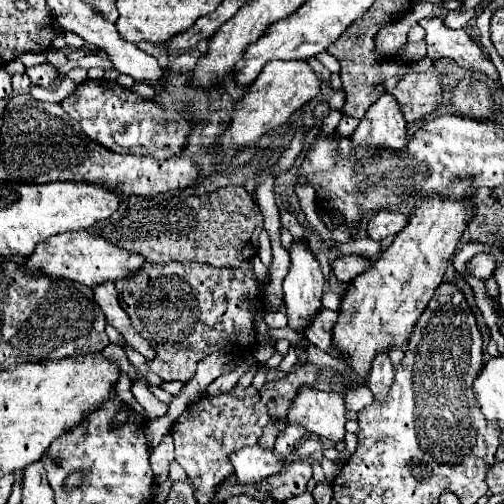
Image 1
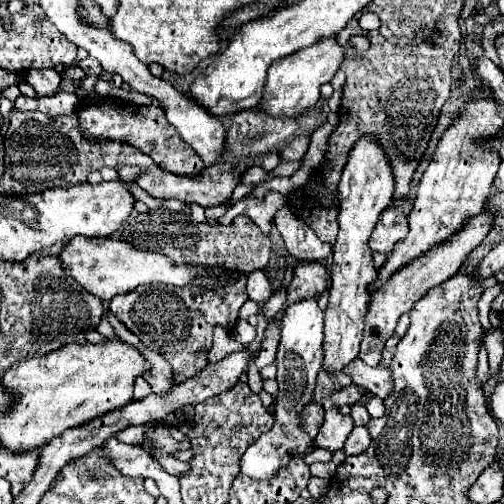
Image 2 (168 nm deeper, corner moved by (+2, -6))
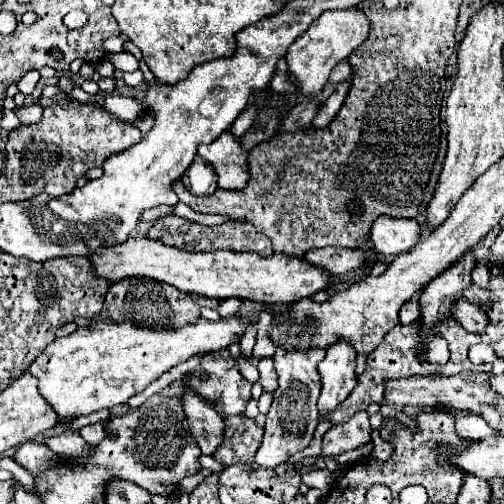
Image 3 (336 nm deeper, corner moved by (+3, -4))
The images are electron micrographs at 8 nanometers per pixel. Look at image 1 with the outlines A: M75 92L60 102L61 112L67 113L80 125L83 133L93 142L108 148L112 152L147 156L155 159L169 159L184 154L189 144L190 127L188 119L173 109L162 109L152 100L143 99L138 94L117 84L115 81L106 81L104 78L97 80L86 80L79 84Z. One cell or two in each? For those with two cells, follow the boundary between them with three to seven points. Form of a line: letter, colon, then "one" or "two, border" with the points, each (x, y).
A: one

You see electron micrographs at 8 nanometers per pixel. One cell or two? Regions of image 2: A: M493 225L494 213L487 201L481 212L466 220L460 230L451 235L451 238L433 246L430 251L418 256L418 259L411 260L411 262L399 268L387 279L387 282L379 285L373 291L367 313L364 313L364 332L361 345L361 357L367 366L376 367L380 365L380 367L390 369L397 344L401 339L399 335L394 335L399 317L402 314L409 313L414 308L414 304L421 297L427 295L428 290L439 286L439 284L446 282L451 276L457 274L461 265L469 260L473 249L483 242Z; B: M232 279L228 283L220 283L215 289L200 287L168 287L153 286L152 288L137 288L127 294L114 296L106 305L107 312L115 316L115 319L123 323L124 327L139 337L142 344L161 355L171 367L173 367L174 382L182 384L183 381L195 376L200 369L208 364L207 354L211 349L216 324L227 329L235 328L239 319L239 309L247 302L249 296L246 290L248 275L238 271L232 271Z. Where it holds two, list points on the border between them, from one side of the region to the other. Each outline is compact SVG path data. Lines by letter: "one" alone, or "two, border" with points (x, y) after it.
A: two, border (393, 334), (382, 347), (380, 364)
B: one

